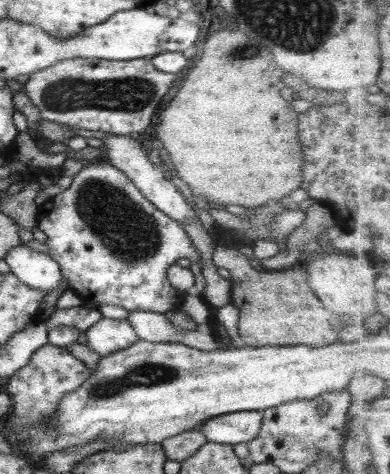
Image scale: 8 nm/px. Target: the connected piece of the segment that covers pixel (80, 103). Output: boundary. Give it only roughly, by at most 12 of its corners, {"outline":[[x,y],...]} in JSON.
{"outline":[[72,58],[22,86],[42,120],[143,135],[176,77]]}

